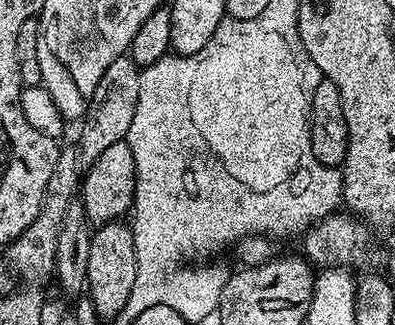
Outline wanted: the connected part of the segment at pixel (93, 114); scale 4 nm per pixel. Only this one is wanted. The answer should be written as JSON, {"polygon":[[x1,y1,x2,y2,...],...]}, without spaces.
{"polygon":[[123,56,112,60,100,76,100,84,89,94,86,102,86,113,80,119,82,127,78,130,76,147,78,158,83,167,89,168,100,155,112,144,125,139,128,128,132,124,132,116,136,116,136,100,140,100,140,80,142,79,140,67,129,58]]}

